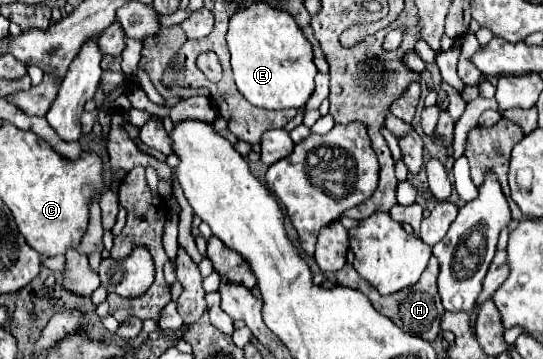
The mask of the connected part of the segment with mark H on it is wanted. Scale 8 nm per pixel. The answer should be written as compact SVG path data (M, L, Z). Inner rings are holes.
M431 258L431 260L429 260L429 266L425 268L425 272L421 274L421 278L419 278L413 286L409 286L407 290L395 292L395 294L391 294L391 296L381 296L367 280L363 280L363 278L353 270L351 264L345 264L345 266L337 272L337 282L339 282L341 286L355 288L355 290L363 292L365 296L369 296L371 302L373 302L373 306L375 306L375 310L379 310L383 316L387 316L389 320L393 320L401 330L405 330L405 332L409 332L409 334L413 334L413 336L419 336L419 338L423 338L425 342L433 342L433 340L437 340L437 336L441 334L439 322L441 322L443 312L445 312L445 308L443 308L443 304L441 304L441 298L439 298L439 294L437 294L437 282L435 282L435 280L437 280L437 274L439 274L437 270L439 270L439 264L435 262L435 258Z

